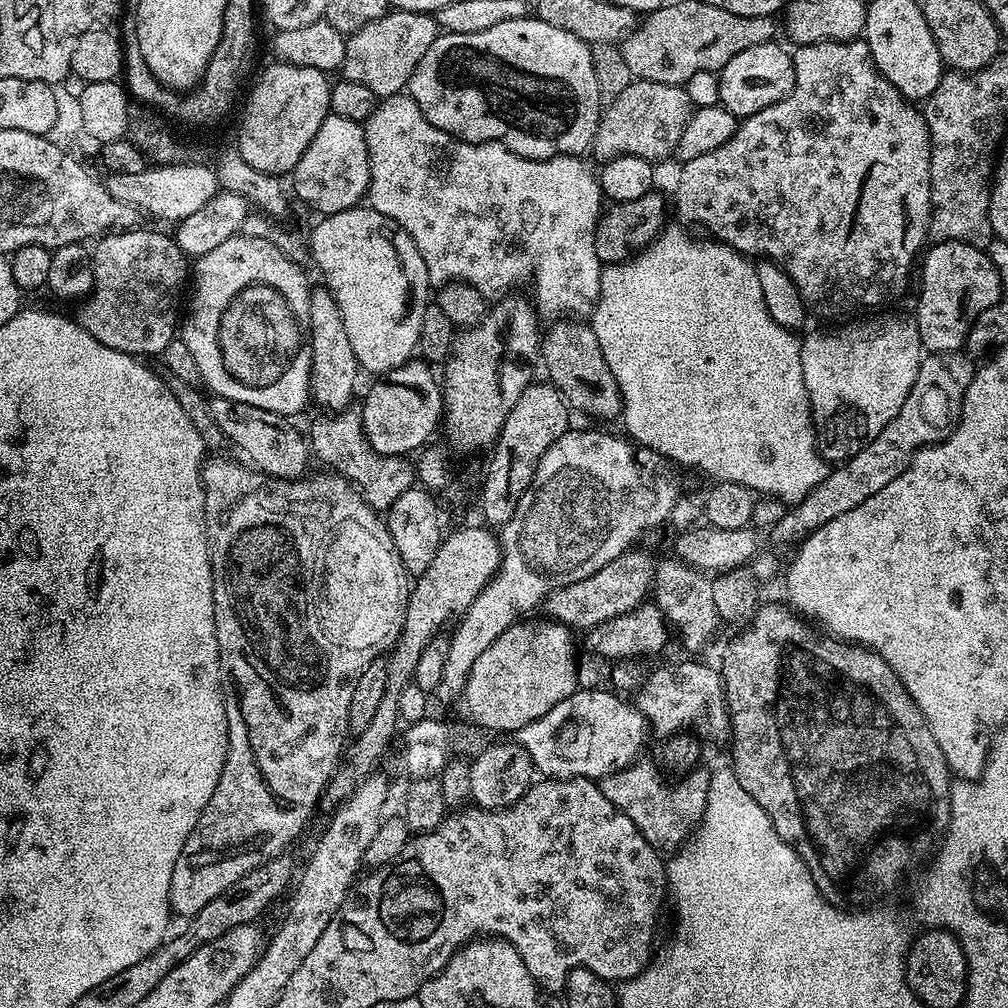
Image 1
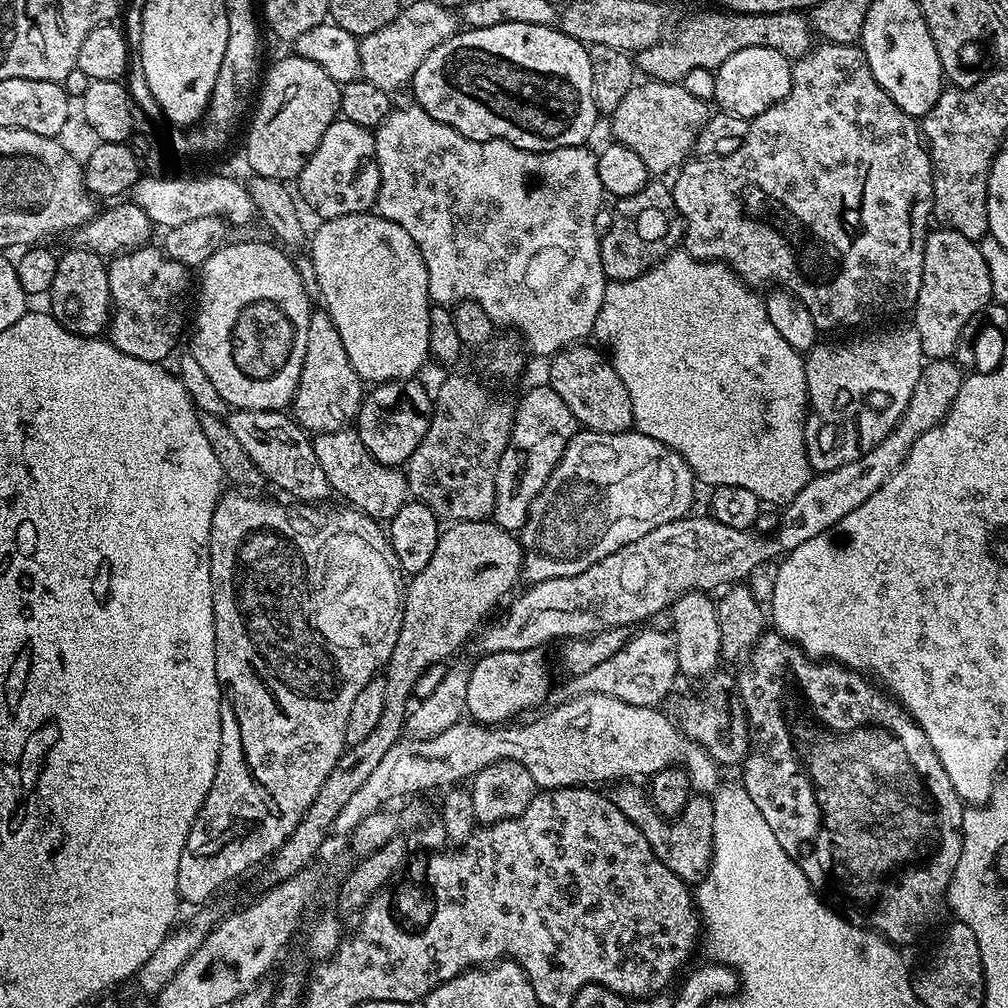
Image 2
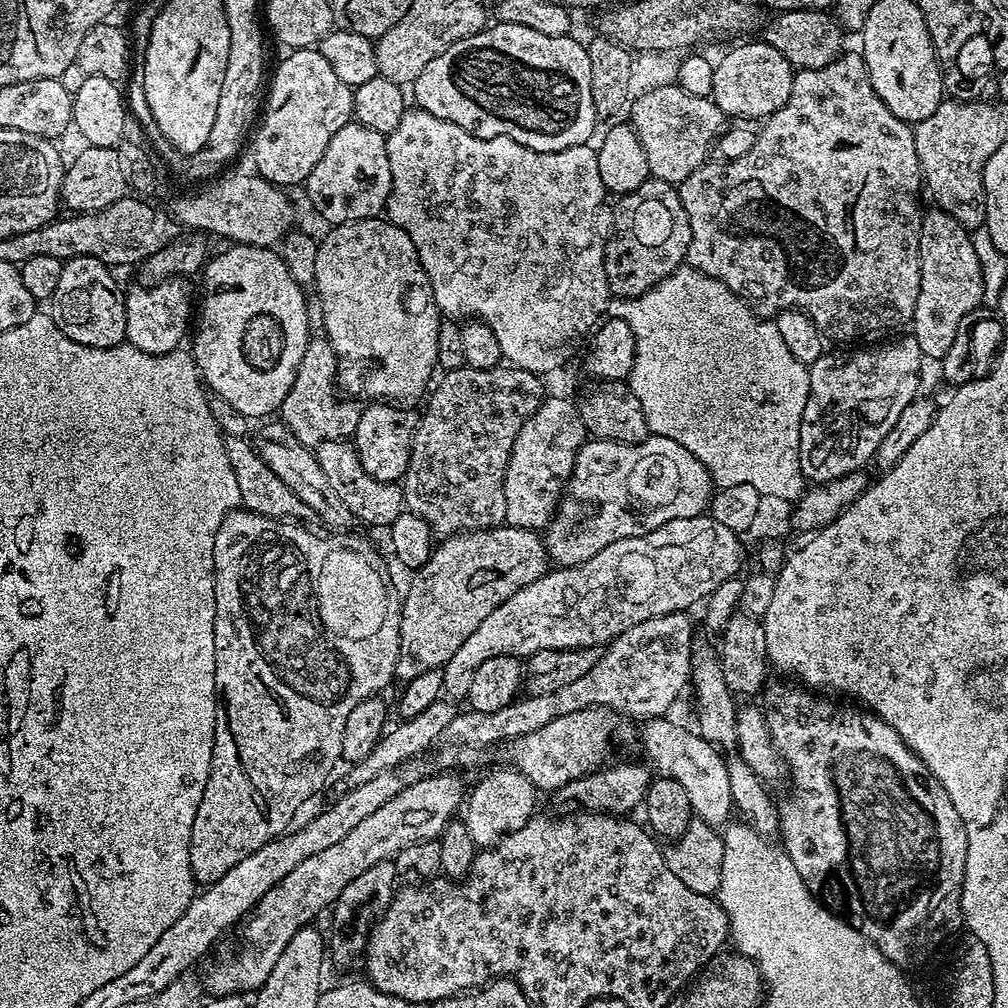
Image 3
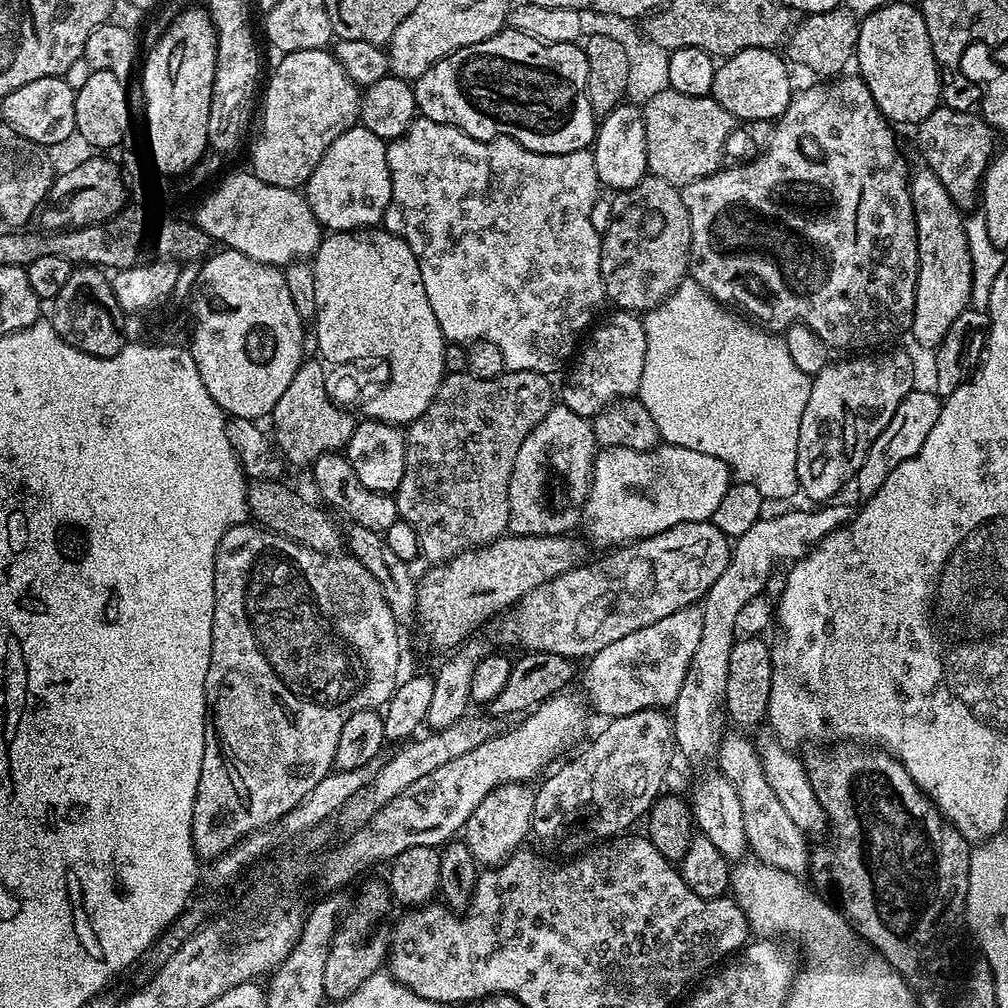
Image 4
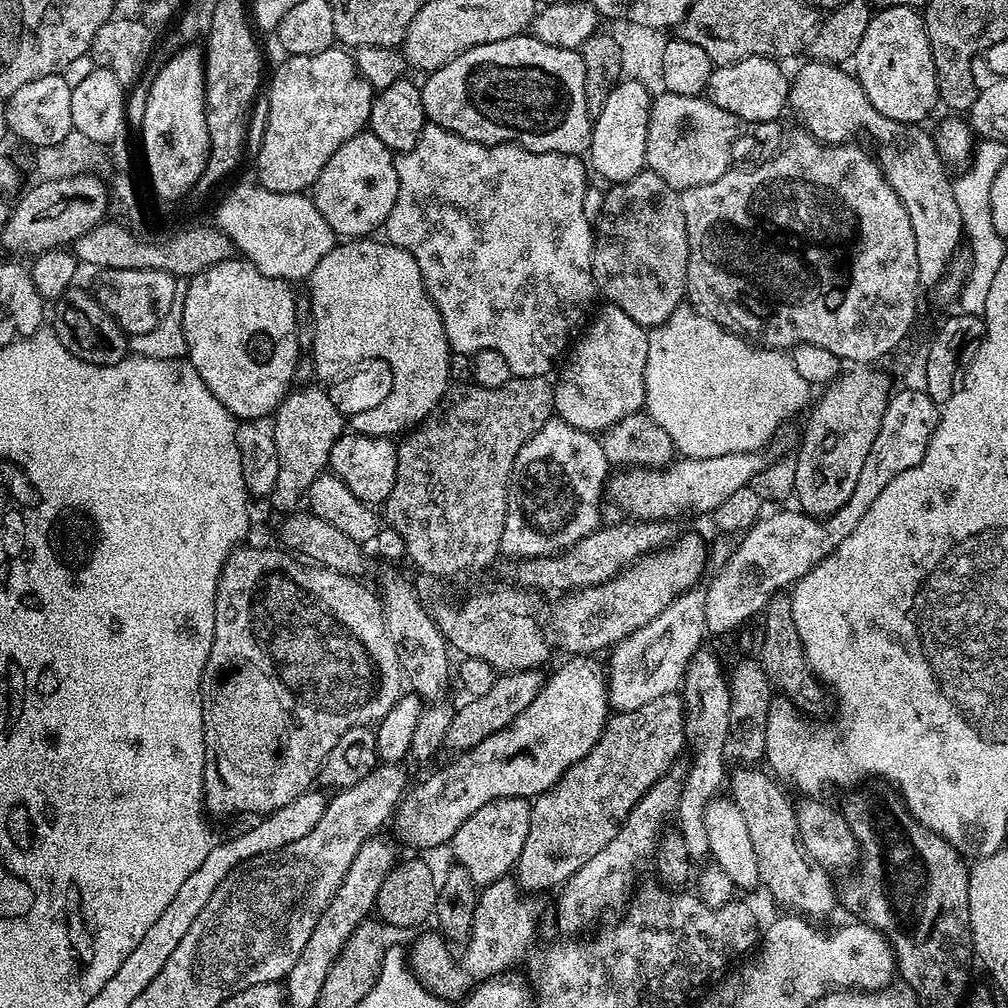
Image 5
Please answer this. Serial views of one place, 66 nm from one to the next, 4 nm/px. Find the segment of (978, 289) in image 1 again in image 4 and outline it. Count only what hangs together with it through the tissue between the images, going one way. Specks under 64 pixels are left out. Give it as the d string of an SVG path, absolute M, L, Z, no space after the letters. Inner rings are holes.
M927 166L910 176L912 205L916 215L916 249L918 250L918 282L910 336L924 348L935 350L950 330L958 314L969 311L972 302L972 263L970 246L966 246L965 217L942 182Z

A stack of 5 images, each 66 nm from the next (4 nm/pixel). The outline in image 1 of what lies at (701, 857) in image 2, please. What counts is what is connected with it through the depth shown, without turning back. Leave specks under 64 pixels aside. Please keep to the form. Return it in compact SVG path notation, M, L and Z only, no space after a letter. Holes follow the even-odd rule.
M641 758L635 764L627 764L622 770L611 772L599 780L602 794L614 802L634 826L650 842L650 846L661 854L672 854L688 843L696 827L700 825L702 814L706 810L706 798L710 790L712 772L697 766L691 772L681 775L675 782L667 784L661 765L651 764L647 758Z

